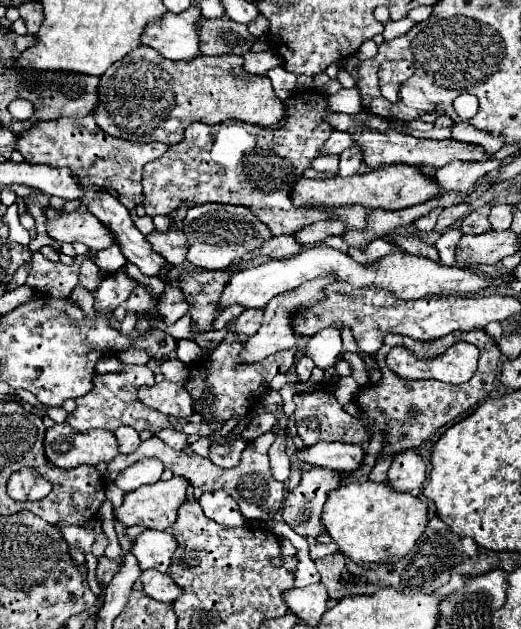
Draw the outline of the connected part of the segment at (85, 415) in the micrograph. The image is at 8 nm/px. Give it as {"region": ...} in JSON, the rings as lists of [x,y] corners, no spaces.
{"region":[[[121,366],[121,370],[113,372],[113,374],[95,374],[93,390],[77,400],[75,412],[67,414],[67,424],[71,428],[75,428],[77,432],[87,432],[91,428],[105,428],[109,432],[115,432],[123,424],[123,426],[135,428],[137,432],[149,430],[151,434],[157,434],[163,428],[175,428],[175,430],[179,430],[179,432],[183,432],[187,436],[191,436],[191,434],[195,434],[195,436],[211,436],[223,426],[223,422],[171,424],[167,416],[163,416],[157,410],[151,410],[149,406],[145,406],[137,398],[137,386],[151,386],[151,384],[155,384],[155,374],[153,374],[153,370],[149,366]]]}

